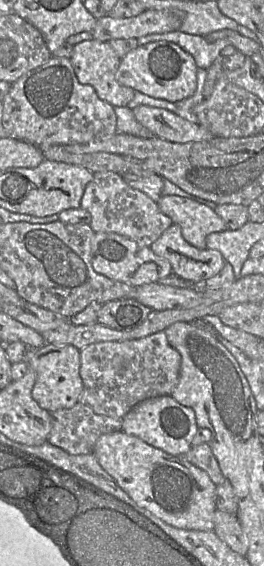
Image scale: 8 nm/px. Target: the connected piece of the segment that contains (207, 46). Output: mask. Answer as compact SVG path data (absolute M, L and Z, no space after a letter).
M179 30L150 34L137 39L139 46L157 41L169 41L179 45L194 58L198 68L206 70L220 56L221 50L230 45L227 40L208 42L205 36L192 35Z

